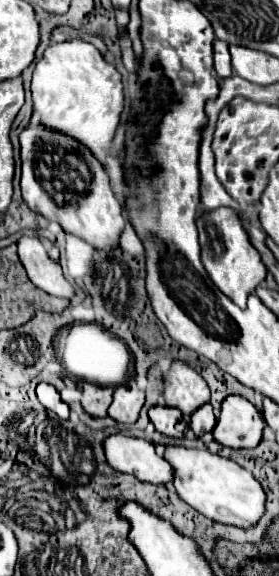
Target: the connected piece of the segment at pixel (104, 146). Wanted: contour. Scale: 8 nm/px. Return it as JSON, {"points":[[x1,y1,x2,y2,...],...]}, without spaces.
{"points":[[83,40,51,44,35,66,31,92,33,112,39,124,79,140,79,144,87,146,91,154,105,164,105,158,111,152,115,128,121,120,125,98,121,74,93,44]]}

